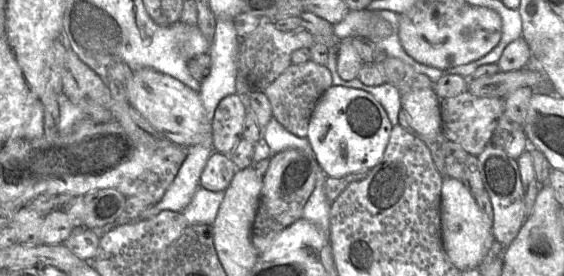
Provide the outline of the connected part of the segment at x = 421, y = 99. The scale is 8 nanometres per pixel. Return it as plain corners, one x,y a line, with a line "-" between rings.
433,88
401,93
401,108
408,113
411,124
418,133
442,133
440,99

